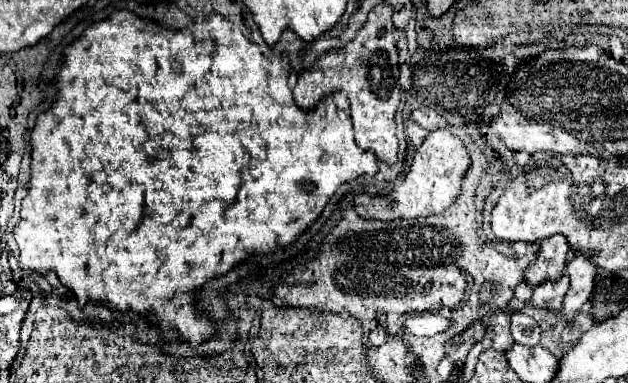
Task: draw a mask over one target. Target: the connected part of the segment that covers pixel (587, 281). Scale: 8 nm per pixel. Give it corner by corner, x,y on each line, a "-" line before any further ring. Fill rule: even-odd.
578,255
574,261
566,265
566,275
570,277
570,289
564,297
562,311
564,313
576,313
592,295
594,289
594,275
596,265
588,255

